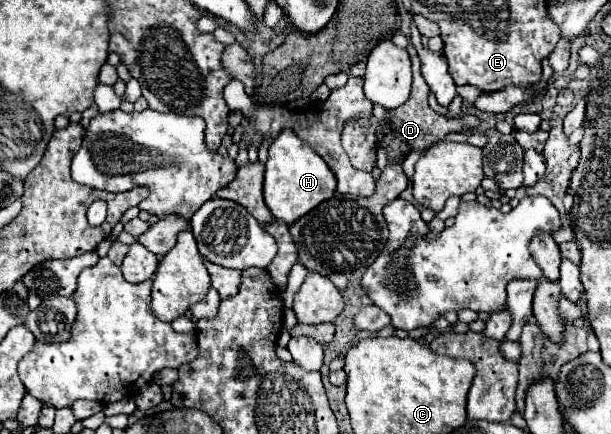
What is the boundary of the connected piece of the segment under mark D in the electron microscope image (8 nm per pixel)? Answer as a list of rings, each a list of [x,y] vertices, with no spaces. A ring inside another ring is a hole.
[[[411,51],[411,61],[413,61],[413,89],[411,89],[411,97],[407,99],[407,103],[403,103],[397,109],[387,111],[387,115],[385,115],[385,119],[381,123],[373,115],[371,117],[351,117],[347,121],[347,125],[343,127],[341,143],[343,143],[343,149],[349,155],[351,165],[355,169],[373,171],[379,149],[387,151],[387,159],[389,161],[403,163],[405,157],[411,151],[423,151],[429,145],[443,141],[449,133],[461,133],[463,125],[479,127],[479,119],[473,117],[473,115],[465,115],[461,119],[445,119],[443,115],[437,115],[427,103],[429,85],[425,83],[423,75],[421,75],[421,59],[413,51]]]

